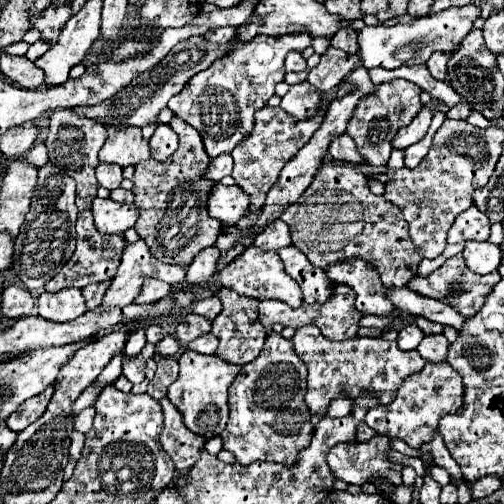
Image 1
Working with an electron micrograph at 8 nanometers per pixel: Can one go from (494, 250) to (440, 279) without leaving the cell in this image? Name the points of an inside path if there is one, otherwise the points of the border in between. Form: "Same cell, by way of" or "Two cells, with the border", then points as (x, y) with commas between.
Two cells, with the border (463, 254), (468, 269), (471, 269), (472, 271), (474, 271), (474, 273), (479, 273), (480, 275), (487, 275), (493, 273), (494, 271), (497, 271)

